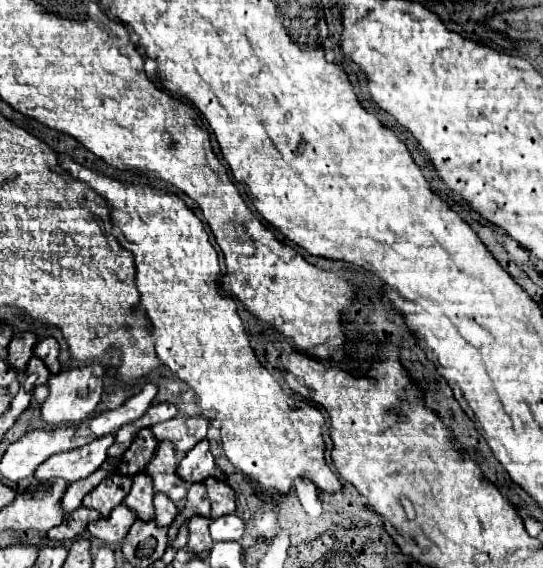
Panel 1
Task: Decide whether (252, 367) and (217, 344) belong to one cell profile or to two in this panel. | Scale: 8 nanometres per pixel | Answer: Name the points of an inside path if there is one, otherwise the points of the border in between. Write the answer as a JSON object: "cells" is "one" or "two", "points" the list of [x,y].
{"cells":"one","points":[[231,357]]}

